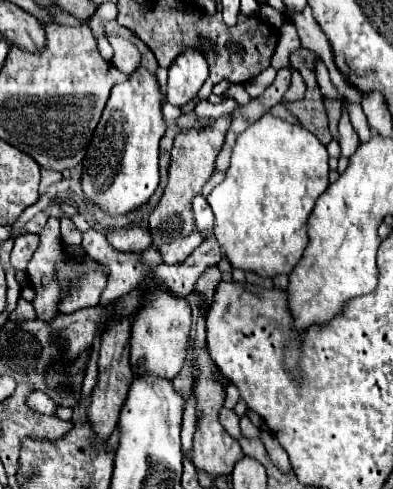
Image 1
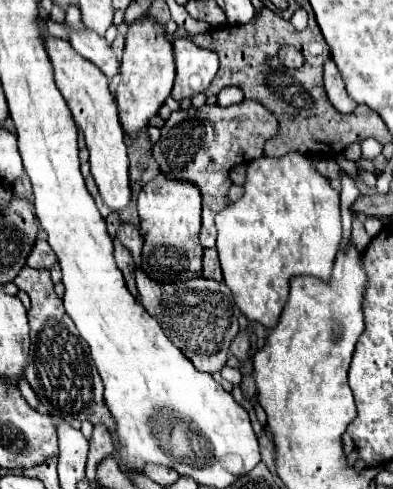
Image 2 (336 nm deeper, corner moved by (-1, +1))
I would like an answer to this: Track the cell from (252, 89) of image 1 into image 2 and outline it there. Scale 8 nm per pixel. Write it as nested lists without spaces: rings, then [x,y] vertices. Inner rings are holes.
[[[224,87],[218,93],[218,103],[220,105],[230,105],[230,103],[240,103],[244,99],[244,93],[240,87]]]

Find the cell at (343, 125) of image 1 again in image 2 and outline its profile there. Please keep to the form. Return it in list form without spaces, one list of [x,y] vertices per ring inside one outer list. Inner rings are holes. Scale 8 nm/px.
[[[326,61],[324,65],[324,89],[328,93],[330,103],[340,111],[340,113],[352,113],[356,109],[356,101],[348,97],[344,81],[340,77],[338,67],[334,61]]]

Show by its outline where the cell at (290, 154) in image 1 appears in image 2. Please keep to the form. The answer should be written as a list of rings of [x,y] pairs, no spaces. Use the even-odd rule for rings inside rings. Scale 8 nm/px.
[[[288,153],[284,157],[258,157],[248,163],[244,195],[224,207],[216,217],[218,243],[224,283],[232,289],[234,301],[240,311],[262,323],[264,327],[274,327],[282,313],[284,303],[288,301],[288,281],[294,275],[314,275],[328,279],[336,251],[342,241],[342,223],[340,223],[340,193],[330,187],[328,179],[322,177],[312,159],[302,153]]]

